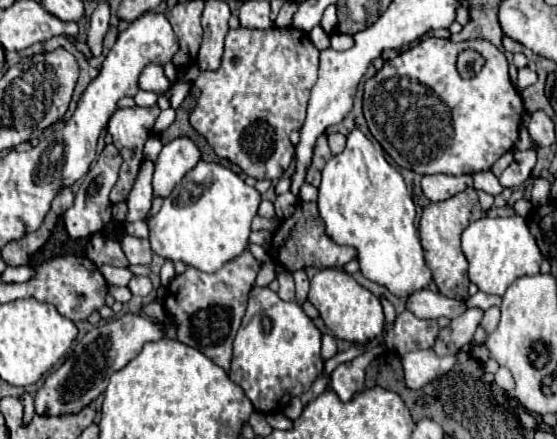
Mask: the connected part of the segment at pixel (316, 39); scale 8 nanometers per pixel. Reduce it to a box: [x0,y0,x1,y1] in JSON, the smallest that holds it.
[308,26,330,50]

